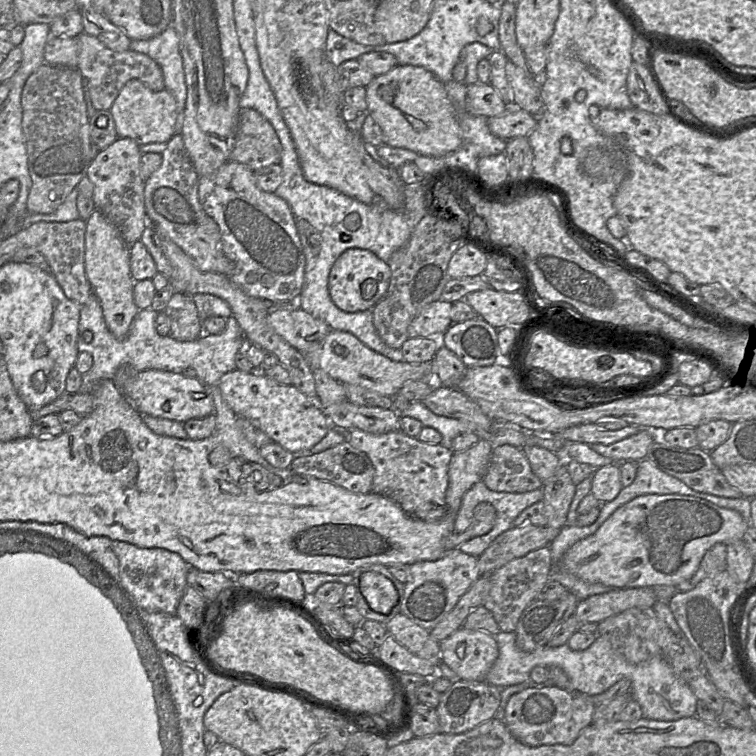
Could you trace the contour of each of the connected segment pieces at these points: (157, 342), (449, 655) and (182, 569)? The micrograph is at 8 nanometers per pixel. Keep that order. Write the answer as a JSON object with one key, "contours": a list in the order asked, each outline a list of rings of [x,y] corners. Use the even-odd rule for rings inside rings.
{"contours":[[[[94,295],[86,304],[81,306],[80,320],[79,320],[79,337],[78,337],[78,352],[88,352],[92,356],[92,367],[82,374],[82,384],[78,393],[92,394],[96,389],[97,384],[104,379],[113,380],[117,372],[122,367],[132,367],[137,371],[144,371],[147,369],[156,369],[163,371],[173,371],[181,373],[184,369],[193,368],[197,373],[197,378],[207,387],[216,386],[220,378],[227,372],[236,369],[235,356],[238,352],[244,351],[247,345],[252,344],[248,341],[242,329],[240,328],[236,319],[231,316],[227,319],[227,326],[225,330],[219,334],[202,333],[198,339],[189,342],[181,342],[170,335],[161,336],[155,329],[155,320],[158,312],[148,308],[139,310],[136,314],[127,336],[123,339],[116,338],[108,329],[105,322],[100,301]]],[[[460,627],[440,642],[441,662],[446,664],[456,678],[465,681],[485,681],[485,676],[499,654],[495,635],[484,631]]],[[[113,540],[111,547],[119,560],[119,583],[134,603],[150,612],[175,614],[191,565],[179,554],[164,548],[143,548],[125,541]]]]}

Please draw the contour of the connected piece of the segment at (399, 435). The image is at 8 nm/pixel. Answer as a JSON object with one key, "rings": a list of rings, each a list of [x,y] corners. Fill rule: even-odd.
{"rings":[[[350,429],[347,440],[353,447],[364,452],[374,466],[371,492],[396,502],[414,518],[435,521],[445,515],[448,466],[454,453],[452,449],[441,444],[421,442],[402,430],[376,435],[360,429]]]}

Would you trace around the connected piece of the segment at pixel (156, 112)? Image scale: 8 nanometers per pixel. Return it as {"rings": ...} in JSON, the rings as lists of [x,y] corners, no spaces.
{"rings":[[[129,80],[119,92],[110,112],[118,138],[131,138],[139,146],[149,143],[168,143],[175,135],[177,106],[175,98],[167,89],[153,91],[139,80]]]}

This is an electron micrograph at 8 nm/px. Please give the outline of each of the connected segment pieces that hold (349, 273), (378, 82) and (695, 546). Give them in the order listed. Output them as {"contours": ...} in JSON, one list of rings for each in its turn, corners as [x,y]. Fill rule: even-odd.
{"contours":[[[[350,248],[337,258],[330,270],[329,295],[333,303],[344,312],[355,313],[373,310],[387,292],[390,278],[391,270],[388,262],[381,260],[369,250]]],[[[397,64],[387,73],[374,77],[366,86],[366,100],[366,112],[380,126],[383,144],[439,157],[462,143],[462,131],[446,84],[423,67]]],[[[680,494],[642,495],[619,507],[594,534],[573,544],[563,555],[560,565],[583,581],[601,583],[614,589],[677,586],[695,574],[712,546],[743,540],[749,526],[752,526],[751,522],[747,522],[739,512],[704,499]]]]}

